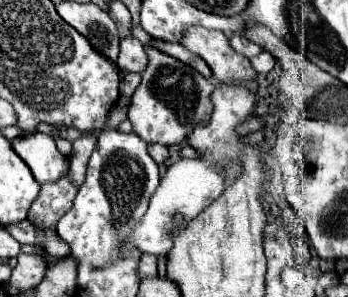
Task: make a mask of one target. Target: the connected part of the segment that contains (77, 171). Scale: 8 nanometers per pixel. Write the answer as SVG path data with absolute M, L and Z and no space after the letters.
M82 135L80 139L74 141L74 149L70 155L70 181L72 185L80 187L86 179L86 167L90 153L96 147L96 135Z

